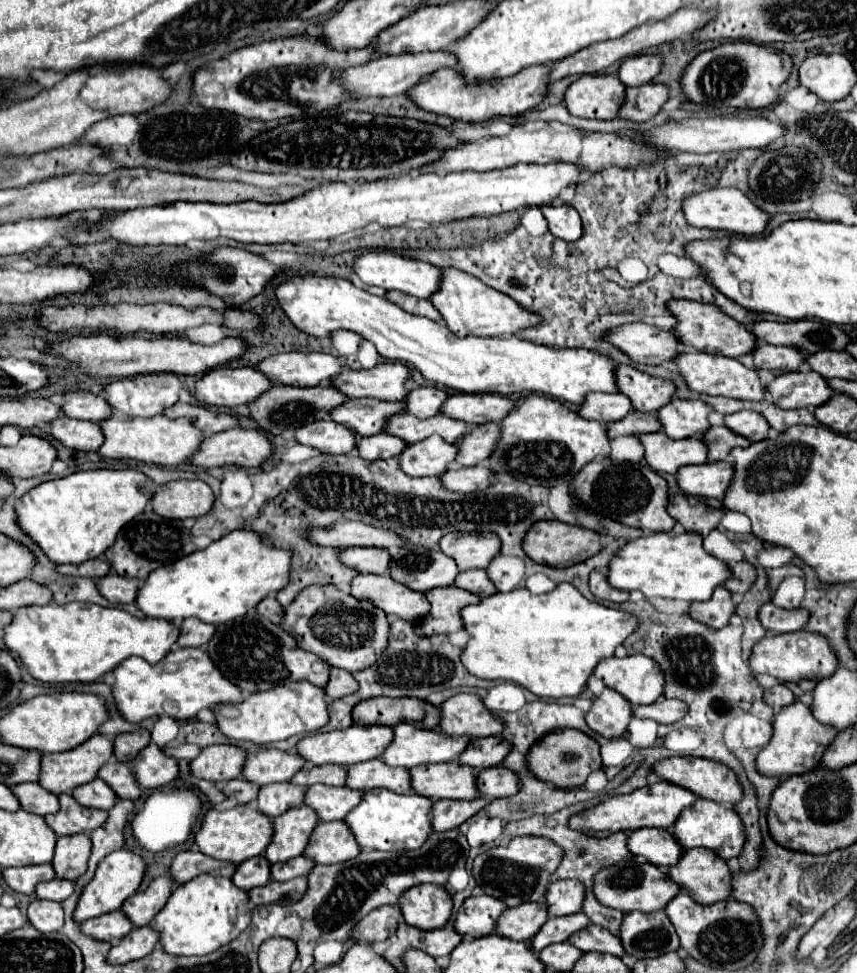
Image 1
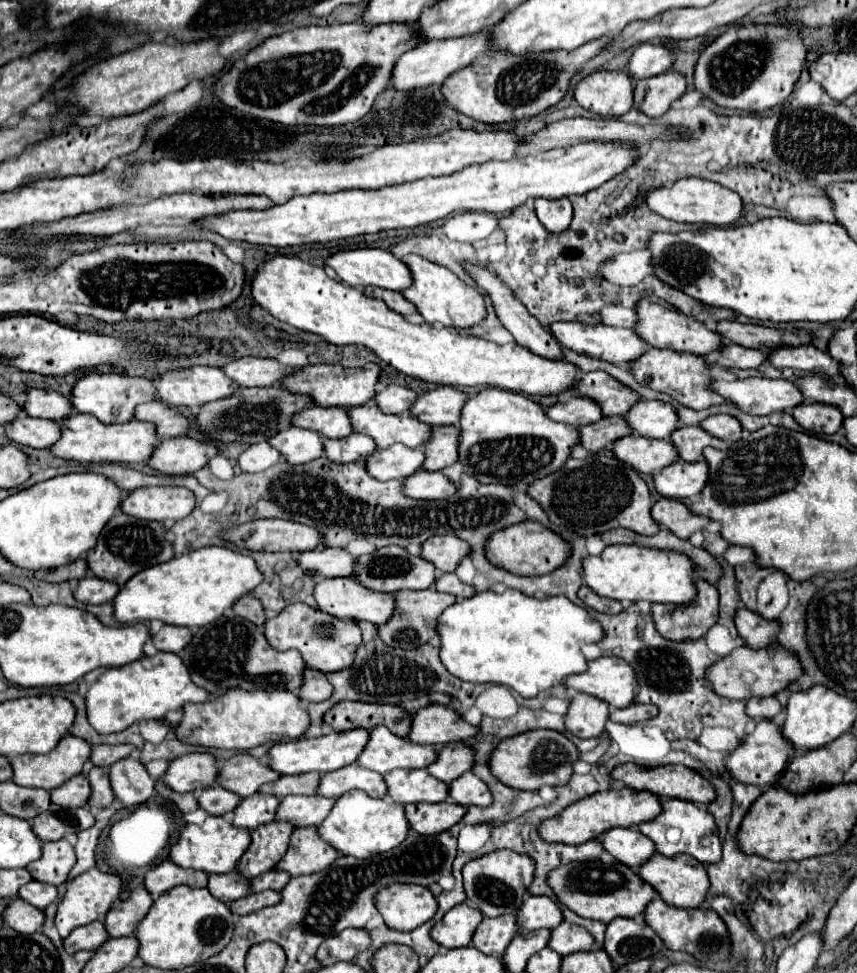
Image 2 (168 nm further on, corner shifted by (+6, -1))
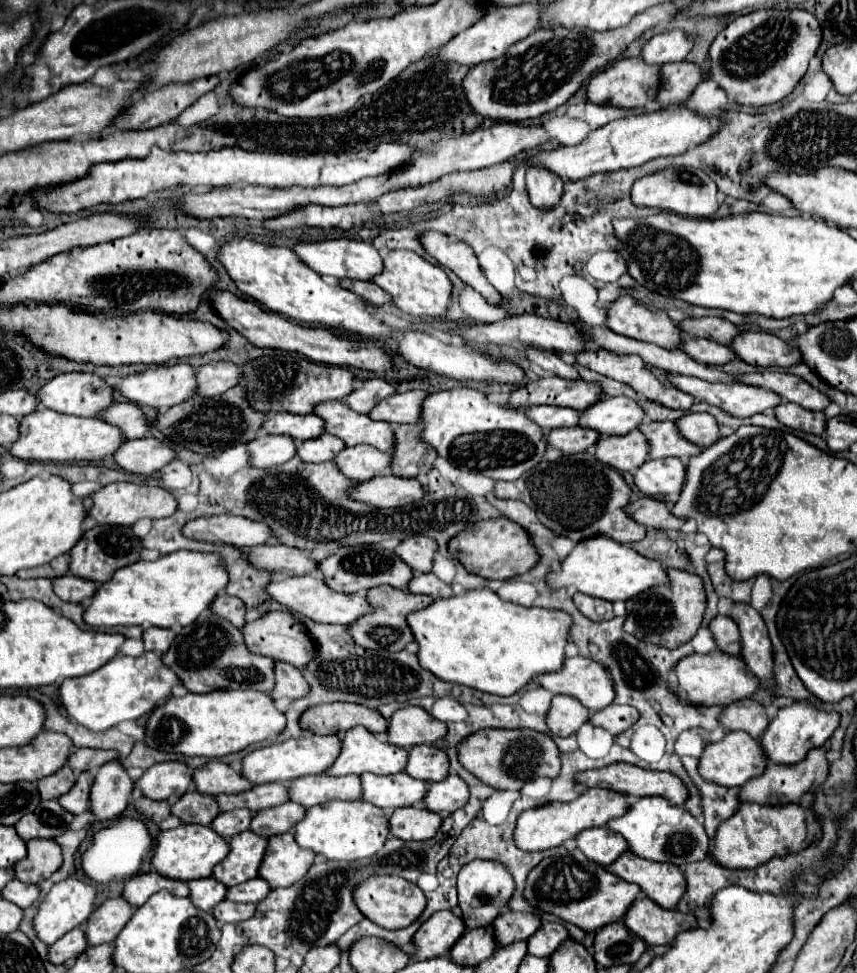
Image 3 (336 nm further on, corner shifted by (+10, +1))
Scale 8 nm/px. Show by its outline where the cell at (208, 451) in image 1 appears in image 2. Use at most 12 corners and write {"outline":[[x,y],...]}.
{"outline":[[189,436],[157,446],[149,466],[175,476],[193,474],[219,454]]}

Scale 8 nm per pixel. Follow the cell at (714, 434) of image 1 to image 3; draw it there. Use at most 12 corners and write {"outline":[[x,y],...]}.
{"outline":[[641,422],[649,458],[687,460],[701,448],[685,442],[673,422]]}

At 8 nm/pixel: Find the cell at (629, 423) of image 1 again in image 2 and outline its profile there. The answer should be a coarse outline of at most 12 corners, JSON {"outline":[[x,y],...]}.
{"outline":[[625,416],[581,426],[581,446],[599,452],[631,432]]}

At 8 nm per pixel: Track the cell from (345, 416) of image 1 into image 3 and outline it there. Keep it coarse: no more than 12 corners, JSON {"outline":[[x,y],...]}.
{"outline":[[269,414],[261,430],[299,442],[321,436],[313,414]]}

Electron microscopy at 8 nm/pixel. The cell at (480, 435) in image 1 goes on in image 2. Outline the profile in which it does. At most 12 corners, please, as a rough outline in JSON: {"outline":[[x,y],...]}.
{"outline":[[435,426],[425,470],[459,462],[461,430]]}

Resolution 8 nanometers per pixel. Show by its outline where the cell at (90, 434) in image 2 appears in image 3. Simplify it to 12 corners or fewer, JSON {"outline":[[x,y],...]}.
{"outline":[[37,408],[7,450],[25,462],[93,462],[121,430]]}

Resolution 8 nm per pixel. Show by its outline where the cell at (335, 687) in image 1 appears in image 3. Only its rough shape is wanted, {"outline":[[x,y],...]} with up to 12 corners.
{"outline":[[275,662],[273,700],[303,698],[309,692],[301,670]]}

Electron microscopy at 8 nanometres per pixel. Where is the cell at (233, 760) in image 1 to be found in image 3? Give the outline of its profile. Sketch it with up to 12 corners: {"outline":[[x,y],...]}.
{"outline":[[161,762],[135,780],[149,800],[185,794],[191,774],[183,762]]}

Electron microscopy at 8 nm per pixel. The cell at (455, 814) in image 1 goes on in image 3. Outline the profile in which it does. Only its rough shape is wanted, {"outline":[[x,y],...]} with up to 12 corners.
{"outline":[[397,808],[389,832],[427,840],[443,818],[425,808]]}

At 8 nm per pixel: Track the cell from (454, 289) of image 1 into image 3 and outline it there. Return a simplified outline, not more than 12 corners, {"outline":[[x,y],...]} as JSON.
{"outline":[[391,250],[373,282],[411,316],[443,318],[451,282],[415,252]]}

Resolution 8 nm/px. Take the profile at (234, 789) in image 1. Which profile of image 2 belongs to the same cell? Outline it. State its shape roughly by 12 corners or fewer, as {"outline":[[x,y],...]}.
{"outline":[[219,784],[199,794],[199,806],[211,816],[229,816],[239,794]]}

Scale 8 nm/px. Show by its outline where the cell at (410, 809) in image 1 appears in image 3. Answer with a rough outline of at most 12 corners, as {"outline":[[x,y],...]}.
{"outline":[[325,802],[295,824],[295,842],[327,860],[361,860],[387,840],[367,802]]}

